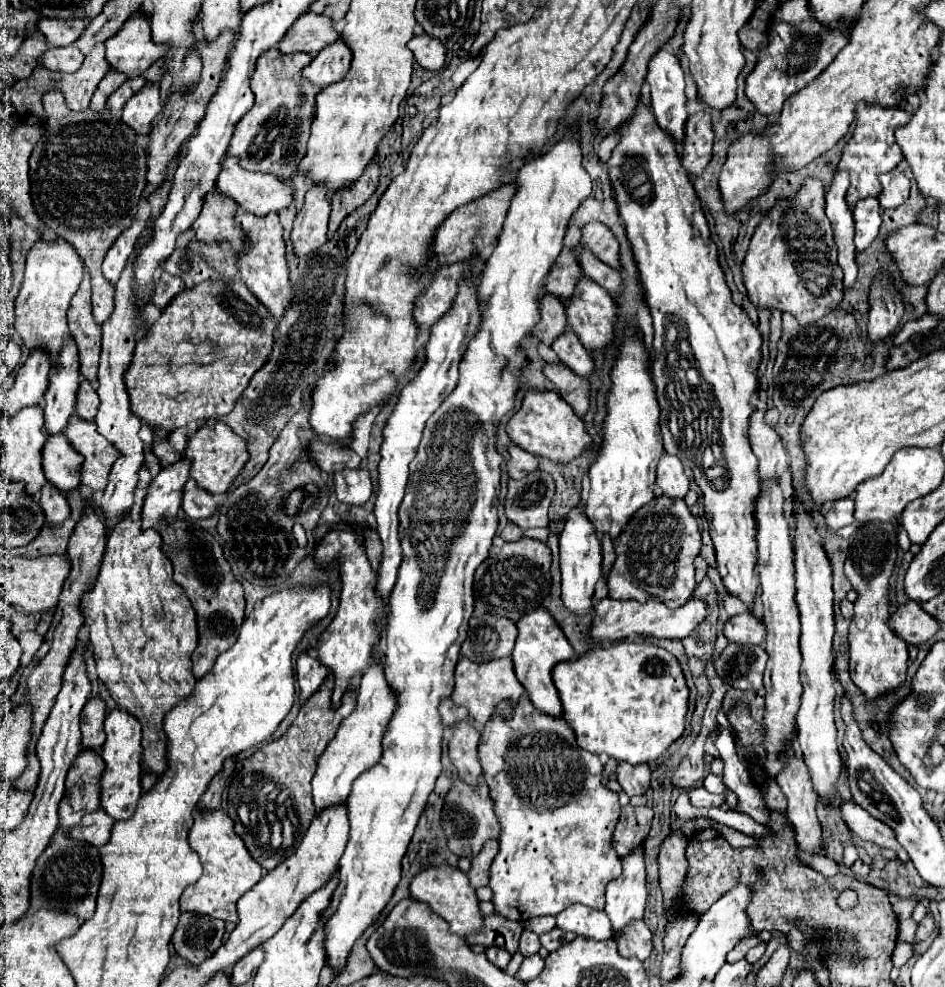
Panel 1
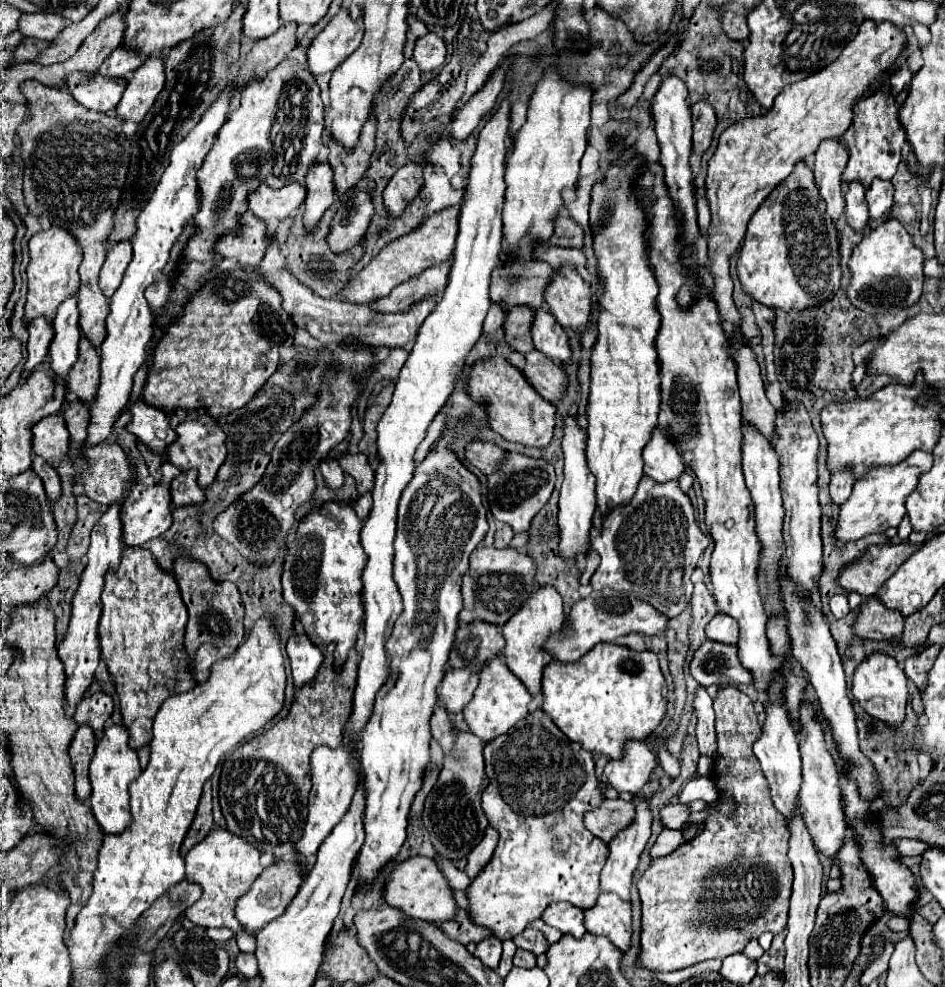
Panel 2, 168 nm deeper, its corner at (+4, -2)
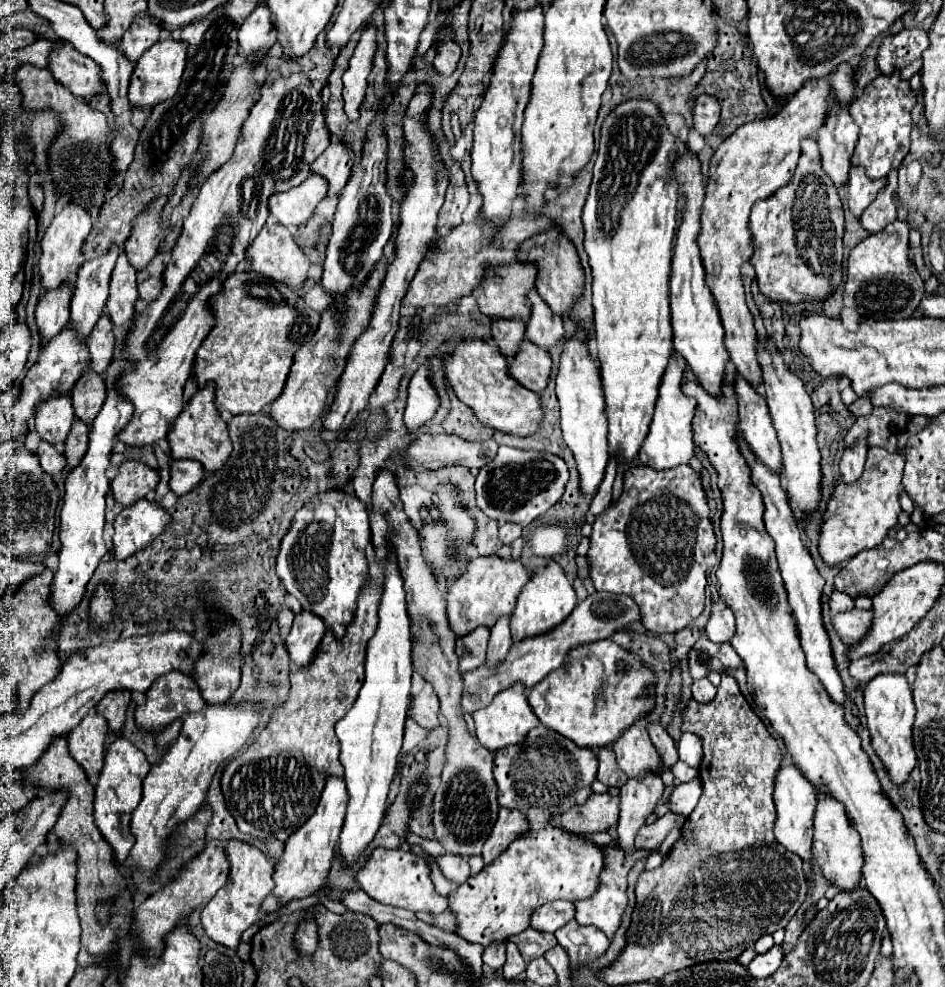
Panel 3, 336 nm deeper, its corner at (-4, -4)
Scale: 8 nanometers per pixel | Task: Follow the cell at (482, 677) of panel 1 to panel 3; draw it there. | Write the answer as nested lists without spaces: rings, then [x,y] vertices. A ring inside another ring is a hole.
[[[521,683],[517,685],[511,685],[503,691],[499,691],[491,705],[485,707],[485,709],[479,709],[473,713],[473,719],[475,719],[475,729],[477,729],[477,739],[483,747],[487,747],[489,751],[499,751],[501,747],[507,747],[507,745],[513,745],[513,743],[519,743],[529,729],[537,727],[539,725],[539,719],[537,715],[533,713],[529,701],[527,701],[527,693],[525,693],[525,687]]]

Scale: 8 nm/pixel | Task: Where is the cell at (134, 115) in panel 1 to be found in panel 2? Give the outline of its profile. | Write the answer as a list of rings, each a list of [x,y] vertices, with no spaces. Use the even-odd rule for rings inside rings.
[[[159,55],[147,57],[143,65],[131,75],[131,79],[127,81],[127,89],[117,105],[117,113],[121,119],[139,123],[145,113],[153,107],[165,83],[163,65],[165,61]]]

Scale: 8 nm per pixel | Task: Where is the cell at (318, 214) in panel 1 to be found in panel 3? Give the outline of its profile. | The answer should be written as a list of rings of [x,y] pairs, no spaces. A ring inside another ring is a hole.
[[[331,143],[323,155],[317,157],[317,161],[311,165],[311,171],[315,175],[321,175],[329,183],[327,197],[335,197],[341,193],[341,189],[347,185],[351,169],[353,169],[353,153],[349,147],[341,147],[341,143]]]

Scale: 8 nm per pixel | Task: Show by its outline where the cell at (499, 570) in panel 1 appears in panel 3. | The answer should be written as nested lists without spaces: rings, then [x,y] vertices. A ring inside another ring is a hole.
[[[497,555],[475,557],[469,561],[469,567],[461,579],[457,579],[447,591],[447,617],[453,633],[467,635],[479,625],[493,627],[499,617],[511,617],[513,607],[517,605],[517,597],[521,589],[529,583],[531,573],[521,561],[501,559]]]

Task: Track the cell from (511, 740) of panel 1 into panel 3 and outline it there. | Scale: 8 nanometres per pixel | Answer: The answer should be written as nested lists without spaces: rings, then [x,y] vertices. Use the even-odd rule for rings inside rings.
[[[537,725],[521,743],[495,753],[493,775],[499,787],[499,805],[521,811],[529,821],[529,829],[491,865],[449,895],[449,909],[457,917],[457,935],[483,947],[525,931],[533,911],[549,901],[567,899],[575,903],[593,897],[603,871],[603,851],[599,845],[551,825],[551,817],[583,805],[593,795],[591,783],[597,777],[597,757],[589,747],[579,747],[557,731]]]

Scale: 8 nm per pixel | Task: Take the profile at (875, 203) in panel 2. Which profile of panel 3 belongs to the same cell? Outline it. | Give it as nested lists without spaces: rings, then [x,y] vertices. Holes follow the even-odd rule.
[[[893,171],[893,175],[887,175],[887,185],[879,191],[877,199],[861,215],[861,225],[867,231],[879,233],[887,223],[897,219],[895,193],[897,193],[897,171]]]

